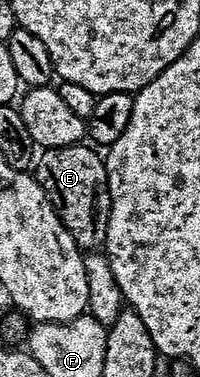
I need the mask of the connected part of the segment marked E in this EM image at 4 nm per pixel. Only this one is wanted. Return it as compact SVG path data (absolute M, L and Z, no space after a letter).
M87 144L75 145L65 148L42 149L37 154L36 180L46 196L49 198L50 204L53 206L61 222L70 230L71 236L80 249L93 250L101 242L102 236L106 231L106 210L107 210L107 174L104 157L97 154L94 147L89 148Z

